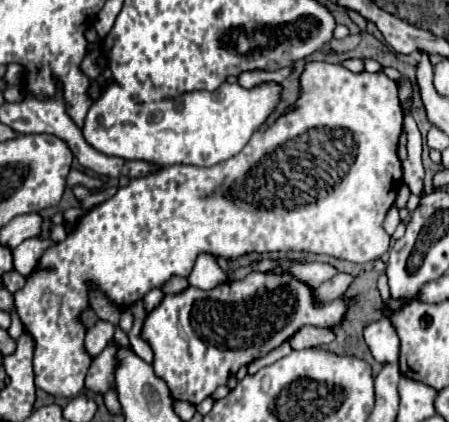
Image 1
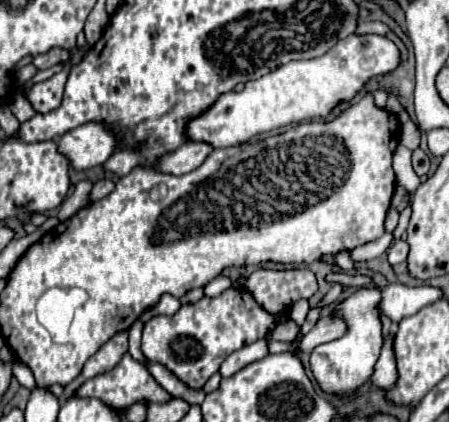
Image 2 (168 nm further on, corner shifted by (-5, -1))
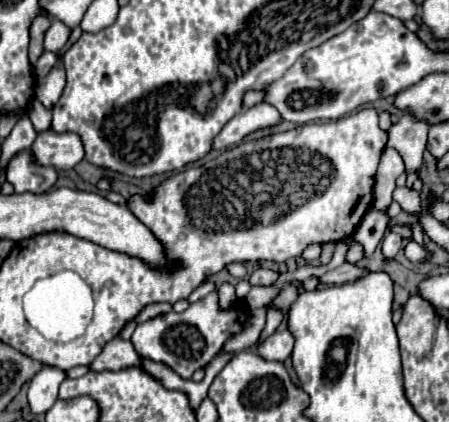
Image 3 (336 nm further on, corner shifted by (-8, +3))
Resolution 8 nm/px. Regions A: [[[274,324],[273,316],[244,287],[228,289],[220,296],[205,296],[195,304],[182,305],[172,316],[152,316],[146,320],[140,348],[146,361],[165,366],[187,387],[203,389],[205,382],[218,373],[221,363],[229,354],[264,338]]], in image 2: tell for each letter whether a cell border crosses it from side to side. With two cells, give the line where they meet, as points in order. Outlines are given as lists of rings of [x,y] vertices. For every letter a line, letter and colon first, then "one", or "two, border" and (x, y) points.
A: one

